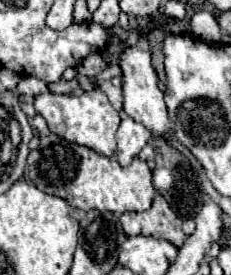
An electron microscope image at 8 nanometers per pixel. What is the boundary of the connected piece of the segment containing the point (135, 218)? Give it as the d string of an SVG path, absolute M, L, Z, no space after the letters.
M156 193L152 207L148 211L124 213L120 217L120 225L128 237L150 235L166 239L176 247L182 247L182 243L188 239L188 235L184 235L182 231L182 219L172 211L168 201L160 193Z

